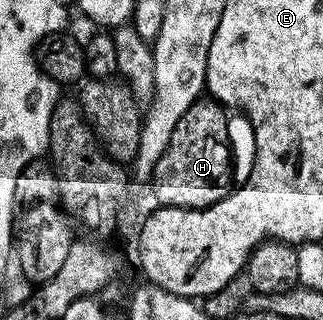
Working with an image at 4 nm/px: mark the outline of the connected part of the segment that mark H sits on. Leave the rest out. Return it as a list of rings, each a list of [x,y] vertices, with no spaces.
[[[202,97],[195,100],[191,109],[179,117],[179,125],[175,125],[175,133],[171,133],[171,141],[167,141],[167,149],[163,157],[155,165],[151,182],[153,195],[163,207],[192,207],[200,209],[218,203],[227,197],[231,190],[229,184],[229,119],[226,108],[212,97]]]

